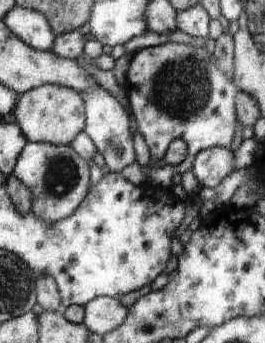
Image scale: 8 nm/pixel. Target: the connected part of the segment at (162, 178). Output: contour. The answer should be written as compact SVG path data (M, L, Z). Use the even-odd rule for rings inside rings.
M167 42L166 44L161 44L160 46L145 48L143 50L139 50L139 52L133 54L130 56L130 64L129 64L129 70L127 70L127 74L125 74L125 86L128 90L128 98L130 101L130 104L132 106L132 115L134 118L134 122L137 124L137 132L143 136L145 139L145 144L147 144L147 148L149 149L149 152L151 153L151 161L149 162L149 166L151 167L151 174L149 176L149 183L156 187L160 188L170 188L172 184L172 178L173 173L180 173L183 175L186 173L190 168L193 168L194 160L199 155L199 152L202 152L204 150L207 150L209 148L214 147L230 147L232 140L235 136L235 130L237 130L237 99L238 99L238 93L240 92L238 90L238 86L234 84L231 77L227 77L226 73L223 72L221 68L216 64L215 58L213 57L213 54L210 53L211 51L207 51L206 47L202 48L195 48L195 46L191 46L191 44L177 44L177 42ZM175 139L181 139L187 143L188 152L187 158L181 162L181 164L176 166L171 166L163 164L163 168L159 166L159 162L163 160L165 155L167 154L167 150L169 148L169 145L171 142L173 142Z

